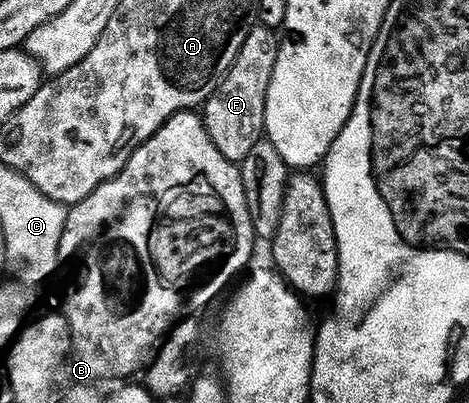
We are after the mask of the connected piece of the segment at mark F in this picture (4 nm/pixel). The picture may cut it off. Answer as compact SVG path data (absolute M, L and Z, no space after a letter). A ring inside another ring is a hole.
M258 22L252 23L245 34L245 42L241 42L241 50L237 50L237 58L233 58L229 70L220 78L211 97L201 105L203 125L205 130L209 130L209 138L213 138L213 146L217 146L217 150L221 150L221 154L225 154L225 158L234 164L242 164L245 154L249 154L249 150L253 150L264 135L265 98L269 78L273 78L280 39L276 29L266 28Z

